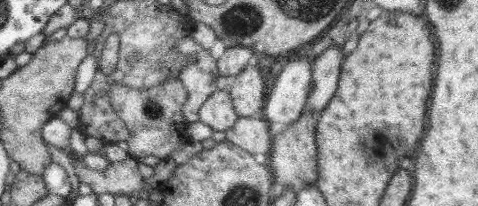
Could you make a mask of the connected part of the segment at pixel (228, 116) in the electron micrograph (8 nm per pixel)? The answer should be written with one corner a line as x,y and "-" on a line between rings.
224,89
213,92
199,108
199,121
210,126
213,131
228,130
238,117
230,93

